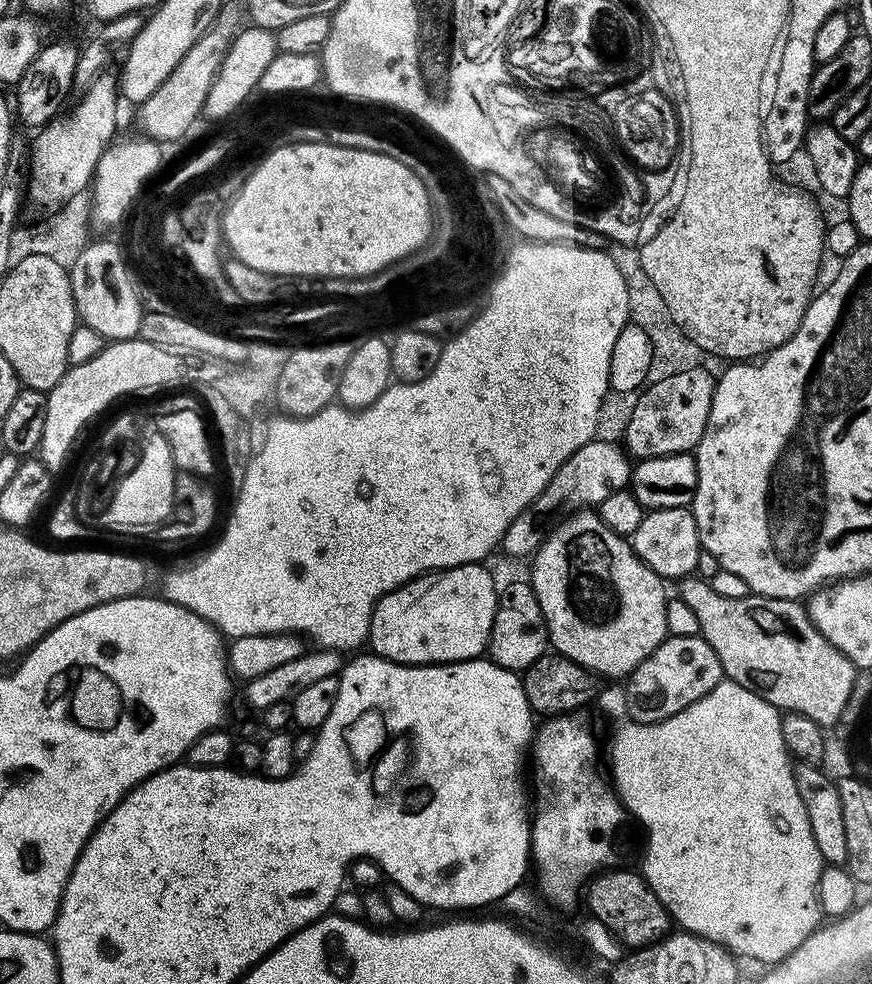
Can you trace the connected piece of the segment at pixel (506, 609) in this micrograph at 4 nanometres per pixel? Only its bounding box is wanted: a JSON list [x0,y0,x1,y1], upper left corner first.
[486,579,549,674]

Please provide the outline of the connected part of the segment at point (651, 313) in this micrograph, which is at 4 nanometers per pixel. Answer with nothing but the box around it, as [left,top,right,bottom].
[608,242,726,384]

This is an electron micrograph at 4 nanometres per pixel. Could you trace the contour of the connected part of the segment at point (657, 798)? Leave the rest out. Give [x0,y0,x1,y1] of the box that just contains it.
[610,678,826,966]

